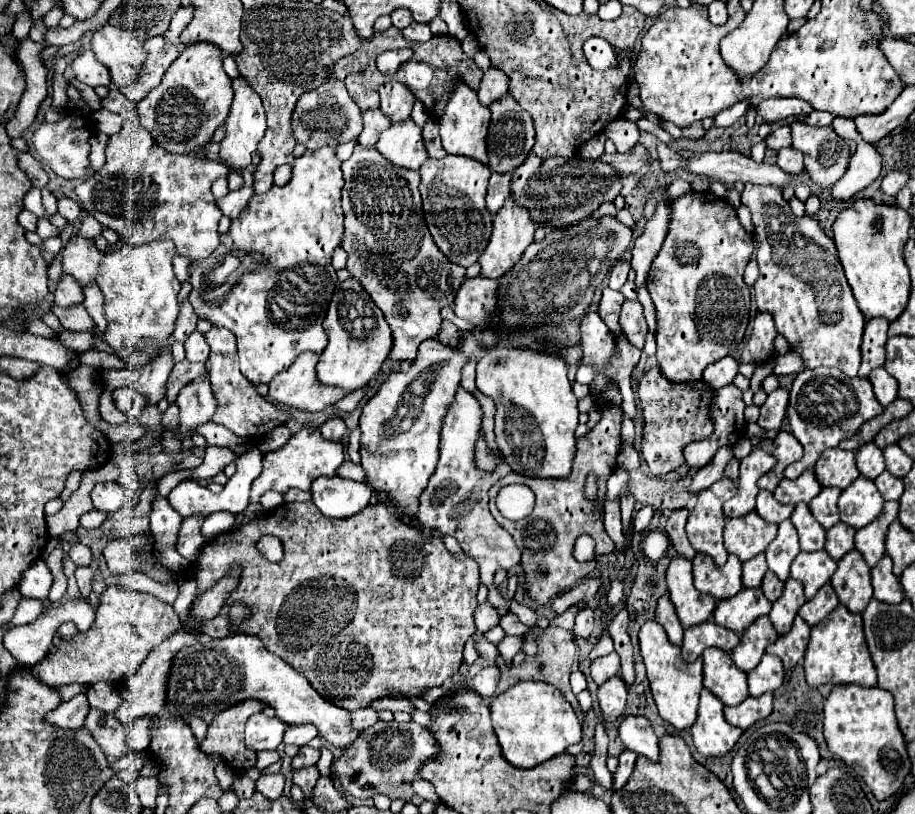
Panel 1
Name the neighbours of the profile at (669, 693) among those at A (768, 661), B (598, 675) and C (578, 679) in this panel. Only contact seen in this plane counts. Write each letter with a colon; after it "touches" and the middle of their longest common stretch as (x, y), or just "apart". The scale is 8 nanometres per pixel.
A: apart
B: apart
C: apart

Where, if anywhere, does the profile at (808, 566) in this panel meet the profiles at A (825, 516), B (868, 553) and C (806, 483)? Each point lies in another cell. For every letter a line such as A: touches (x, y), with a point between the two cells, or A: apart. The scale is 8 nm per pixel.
A: apart
B: apart
C: apart

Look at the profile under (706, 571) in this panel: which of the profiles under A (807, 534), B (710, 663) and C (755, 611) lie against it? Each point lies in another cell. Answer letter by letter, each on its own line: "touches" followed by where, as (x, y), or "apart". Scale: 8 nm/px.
A: apart
B: apart
C: touches (731, 596)

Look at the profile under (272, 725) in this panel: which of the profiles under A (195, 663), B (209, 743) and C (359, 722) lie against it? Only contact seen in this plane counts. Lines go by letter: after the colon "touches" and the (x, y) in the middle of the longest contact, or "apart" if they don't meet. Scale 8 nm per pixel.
A: touches (280, 719)
B: touches (244, 741)
C: apart

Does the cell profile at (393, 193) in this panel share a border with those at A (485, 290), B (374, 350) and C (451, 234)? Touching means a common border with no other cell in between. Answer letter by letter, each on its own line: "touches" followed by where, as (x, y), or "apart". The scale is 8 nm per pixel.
A: touches (456, 291)
B: touches (380, 310)
C: touches (428, 227)

